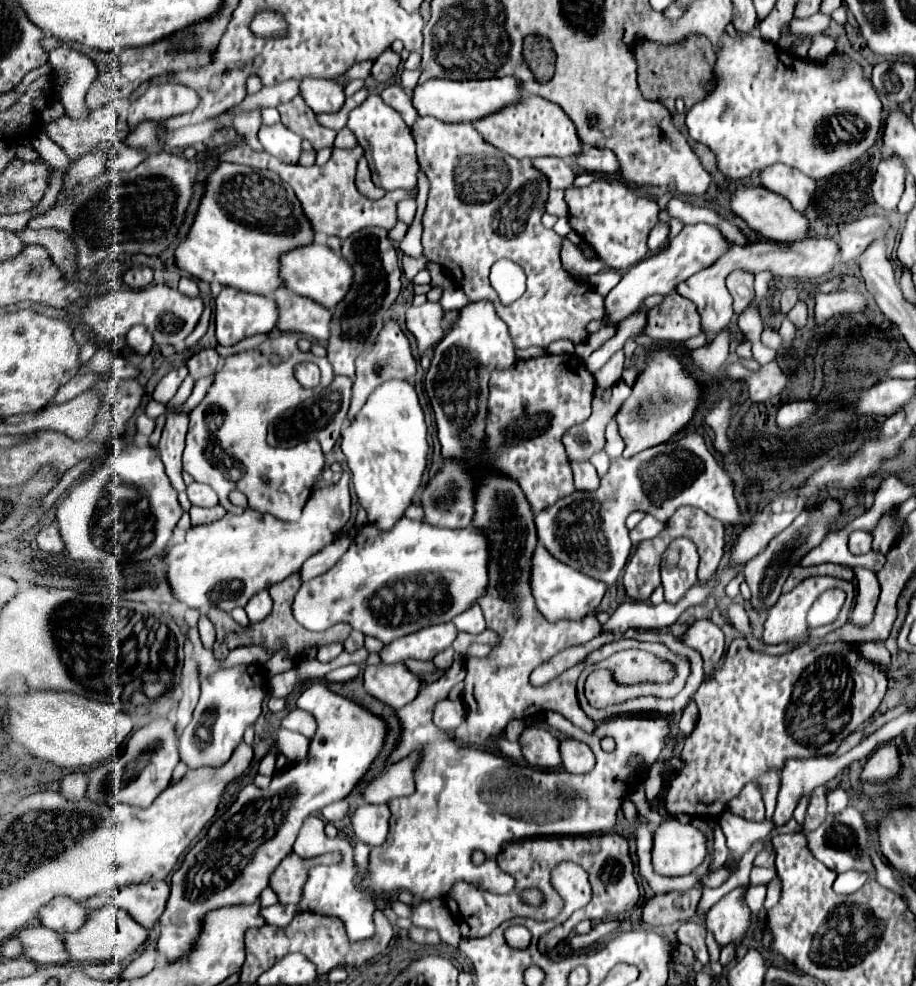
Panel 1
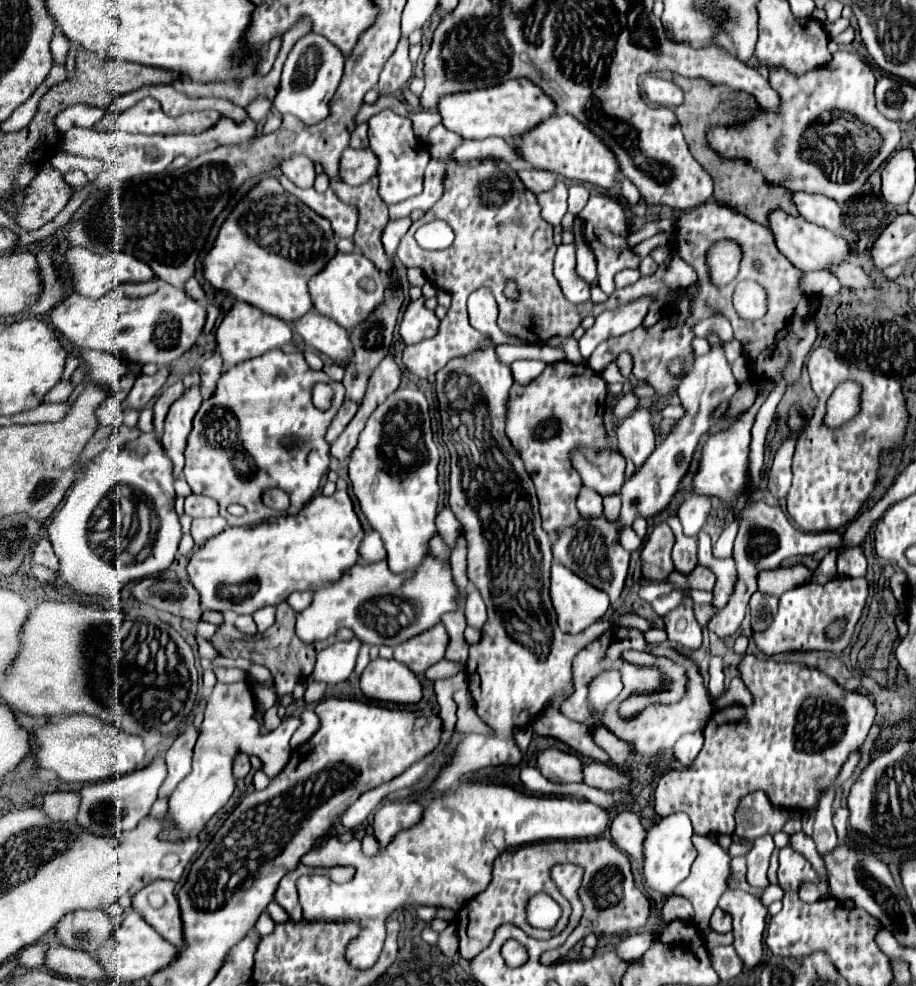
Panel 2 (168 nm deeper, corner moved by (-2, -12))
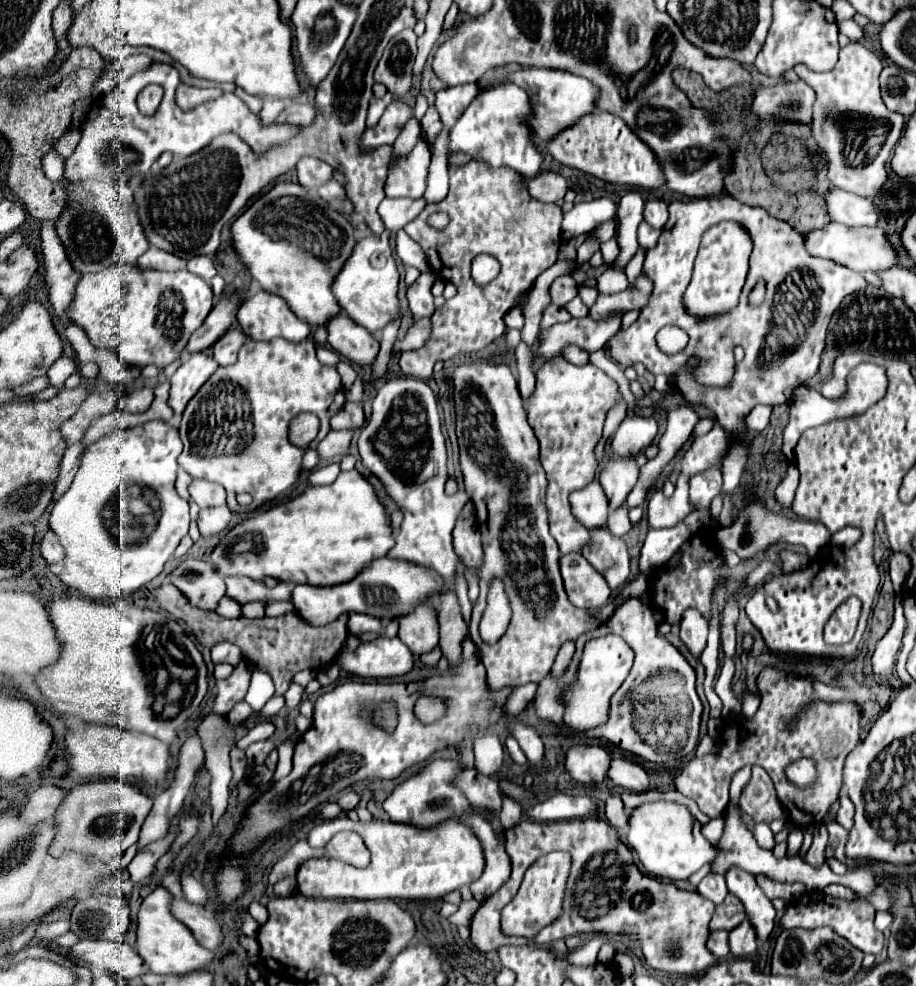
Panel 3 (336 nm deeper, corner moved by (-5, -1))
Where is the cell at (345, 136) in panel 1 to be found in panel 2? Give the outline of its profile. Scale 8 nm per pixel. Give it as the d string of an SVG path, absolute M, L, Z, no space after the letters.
M359 125L353 133L351 133L351 141L349 147L353 149L367 149L369 147L369 139L367 139L367 125Z

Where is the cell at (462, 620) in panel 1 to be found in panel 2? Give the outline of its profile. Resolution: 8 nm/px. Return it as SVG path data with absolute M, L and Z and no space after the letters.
M469 591L469 597L467 597L467 605L465 605L465 619L467 619L467 625L471 625L473 629L481 631L485 621L487 621L487 613L485 613L485 603L479 595L479 591Z

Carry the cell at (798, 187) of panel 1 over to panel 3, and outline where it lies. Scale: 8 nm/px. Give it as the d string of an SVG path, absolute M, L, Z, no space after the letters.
M832 188L826 194L826 204L830 218L846 226L876 226L882 216L872 200L854 196L838 188Z

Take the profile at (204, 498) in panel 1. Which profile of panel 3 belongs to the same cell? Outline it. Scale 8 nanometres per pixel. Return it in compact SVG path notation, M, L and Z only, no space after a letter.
M194 480L188 486L188 490L190 490L190 498L200 508L226 504L226 490L220 484L214 484L214 482L208 482L208 480Z

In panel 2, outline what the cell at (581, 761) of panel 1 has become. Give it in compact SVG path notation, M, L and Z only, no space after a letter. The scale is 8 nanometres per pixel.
M589 761L583 763L583 783L599 787L603 791L611 791L611 789L627 789L629 779L623 779L613 767L607 767L599 761Z

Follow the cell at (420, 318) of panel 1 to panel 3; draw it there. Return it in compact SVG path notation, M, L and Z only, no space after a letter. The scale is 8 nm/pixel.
M424 272L418 276L418 280L414 284L408 286L408 302L410 302L410 310L414 314L416 320L420 318L426 318L426 316L432 316L434 314L434 296L430 292L432 284L434 284L436 276L432 272Z

